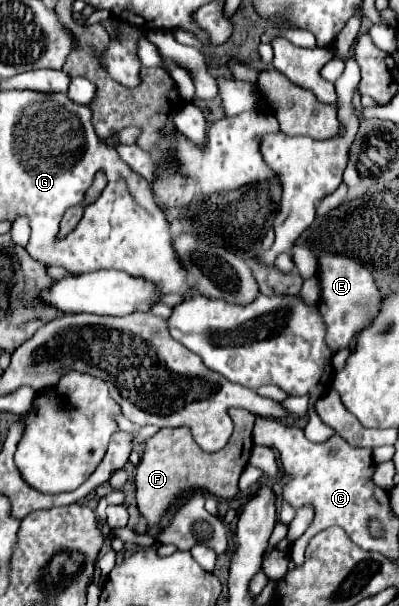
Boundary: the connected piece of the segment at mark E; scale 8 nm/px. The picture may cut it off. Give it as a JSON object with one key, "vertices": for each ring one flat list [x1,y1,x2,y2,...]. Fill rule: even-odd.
{"vertices":[[345,255,319,257,317,275,321,281,319,311,321,311,323,323,327,327,325,343,333,353,337,353,339,349,349,349,351,345,355,345,357,335,365,327,369,327,369,323,377,317,377,311,381,311,383,295,381,295,379,287,375,285,371,271,365,265,361,265,355,259,345,257]]}

